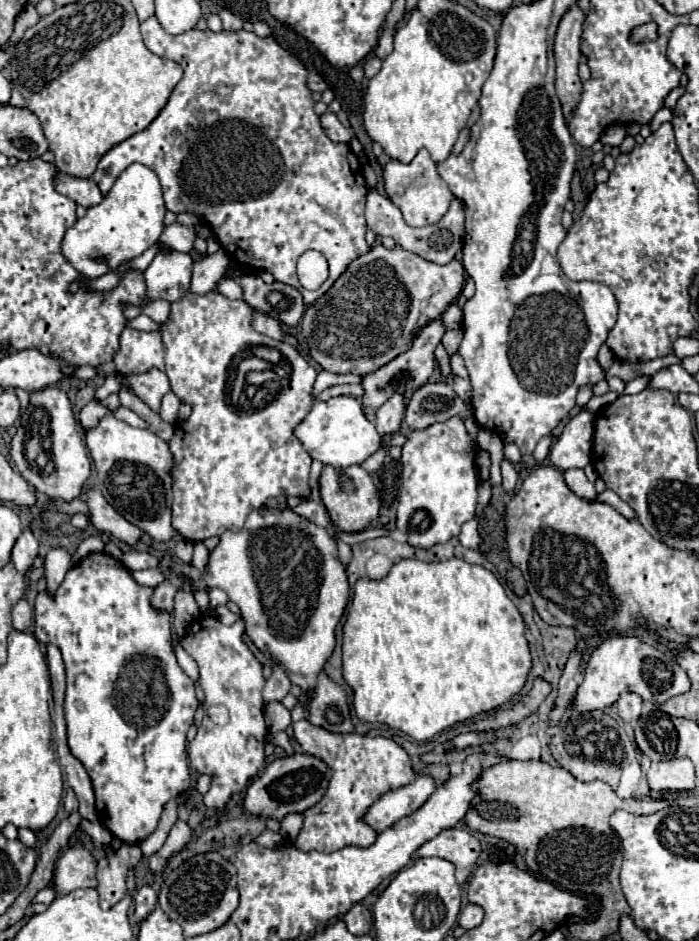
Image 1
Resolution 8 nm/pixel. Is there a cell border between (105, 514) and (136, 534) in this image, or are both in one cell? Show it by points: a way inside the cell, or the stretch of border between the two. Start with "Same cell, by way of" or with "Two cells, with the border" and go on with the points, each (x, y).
Same cell, by way of (120, 525)

